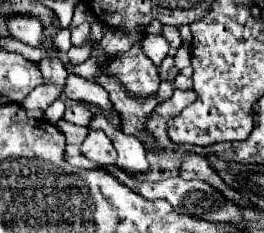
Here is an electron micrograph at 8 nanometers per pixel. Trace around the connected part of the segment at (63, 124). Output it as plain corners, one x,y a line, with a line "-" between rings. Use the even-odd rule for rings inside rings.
60,119
56,123
56,127
64,133
66,137
66,161
70,165
76,165
76,167
82,167
82,163
92,163
90,159
84,159
80,155
80,145
82,141
86,139
88,135
88,129
86,127
80,127
80,125
74,125
74,123
68,123
64,119

